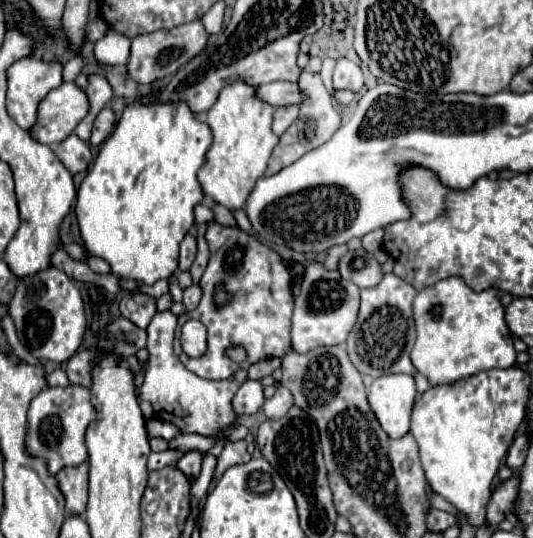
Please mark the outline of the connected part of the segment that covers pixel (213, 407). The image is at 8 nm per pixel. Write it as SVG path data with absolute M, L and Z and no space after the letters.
M157 311L151 319L147 333L147 351L149 351L149 369L145 373L145 381L141 387L141 401L149 401L153 405L153 415L157 419L175 423L183 433L199 433L199 435L217 435L223 427L231 425L237 415L231 411L231 399L241 383L247 379L247 371L237 371L231 379L213 381L203 379L183 367L179 357L173 353L173 335L175 335L177 317L171 311Z

